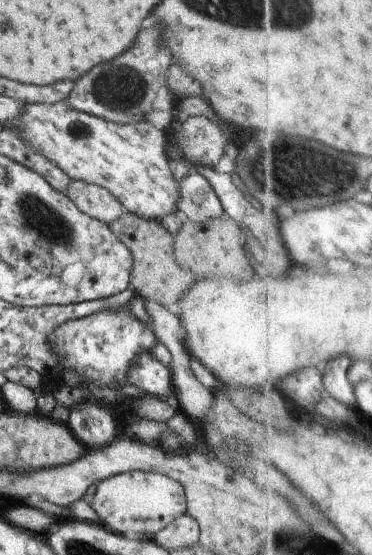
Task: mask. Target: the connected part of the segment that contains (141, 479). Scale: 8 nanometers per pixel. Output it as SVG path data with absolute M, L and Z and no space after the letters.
M129 470L97 482L88 505L97 514L98 522L109 531L124 537L134 534L151 537L172 520L185 514L186 496L181 484L165 474Z

